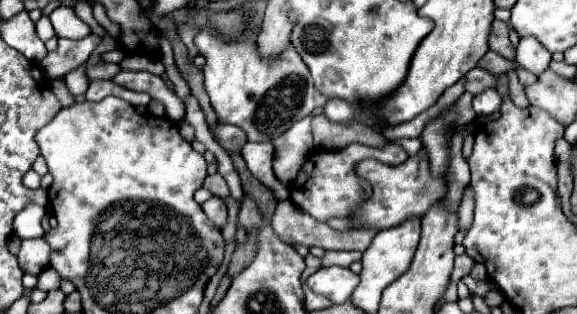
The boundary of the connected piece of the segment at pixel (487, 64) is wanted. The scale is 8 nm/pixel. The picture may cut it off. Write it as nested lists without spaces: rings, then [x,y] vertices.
[[[487,51],[487,53],[483,55],[483,59],[479,61],[477,67],[487,69],[489,73],[501,75],[501,73],[509,73],[509,71],[513,71],[511,65],[513,65],[513,63],[511,63],[509,59],[505,59],[505,57],[501,57],[499,53],[495,53],[495,51]]]

